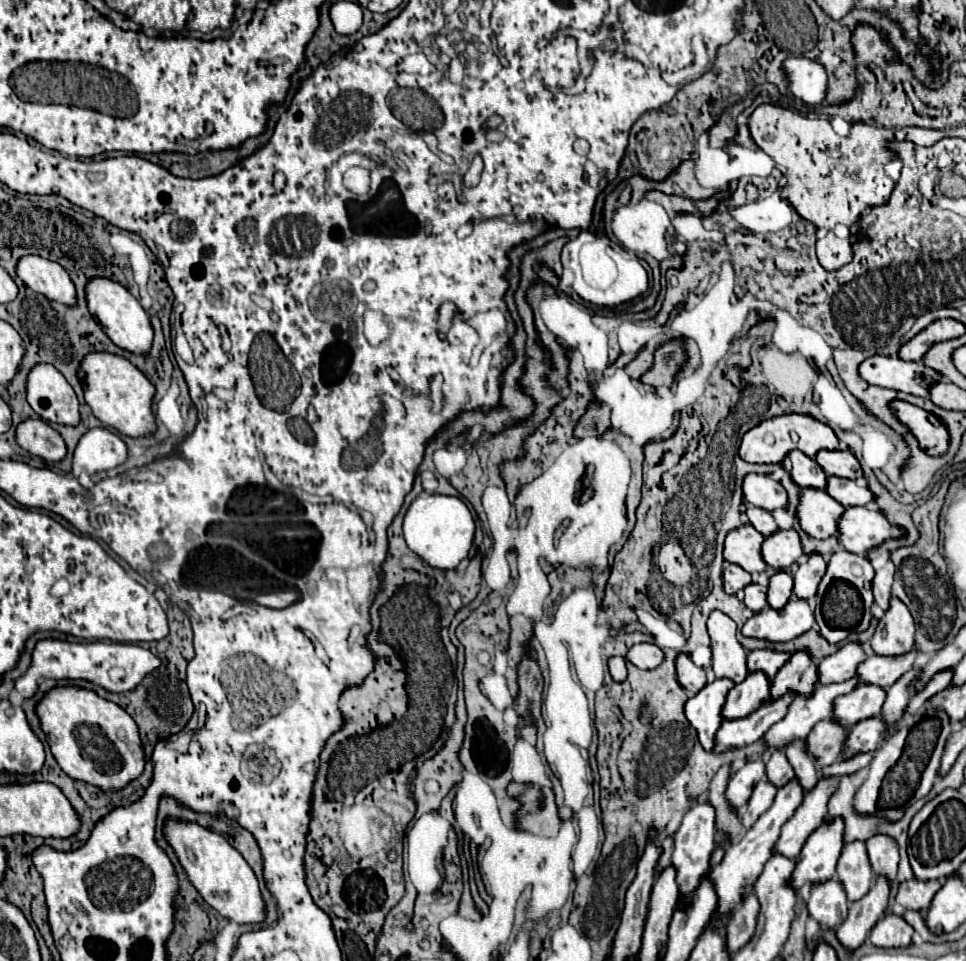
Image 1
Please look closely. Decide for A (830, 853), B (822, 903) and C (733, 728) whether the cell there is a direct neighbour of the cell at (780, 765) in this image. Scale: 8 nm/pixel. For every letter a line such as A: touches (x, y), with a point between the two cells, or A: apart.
A: apart
B: apart
C: apart

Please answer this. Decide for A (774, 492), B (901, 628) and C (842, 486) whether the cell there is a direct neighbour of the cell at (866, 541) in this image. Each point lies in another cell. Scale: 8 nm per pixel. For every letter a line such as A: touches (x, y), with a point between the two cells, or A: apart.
A: apart
B: apart
C: touches (855, 505)

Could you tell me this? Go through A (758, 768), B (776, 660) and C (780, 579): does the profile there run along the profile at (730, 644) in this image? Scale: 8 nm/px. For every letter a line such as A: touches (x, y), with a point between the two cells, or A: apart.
A: apart
B: touches (746, 662)
C: apart

